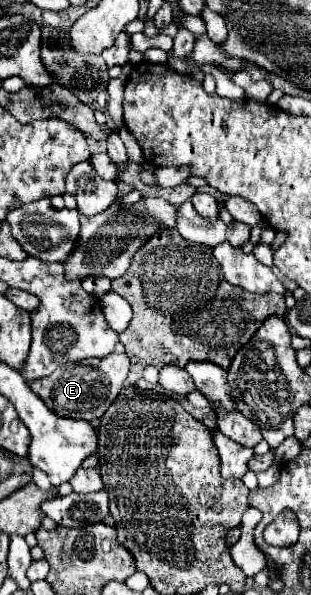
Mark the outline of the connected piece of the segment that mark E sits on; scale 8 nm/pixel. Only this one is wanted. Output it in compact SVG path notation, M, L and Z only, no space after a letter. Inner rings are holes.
M111 353L101 359L65 363L63 367L57 367L49 377L37 379L31 385L31 391L39 395L47 403L47 407L59 417L95 421L109 409L109 403L113 403L119 391L123 389L127 371L129 371L129 357L125 353Z

